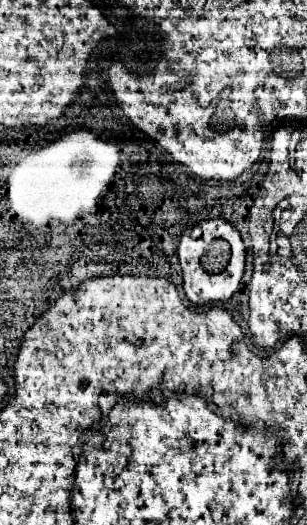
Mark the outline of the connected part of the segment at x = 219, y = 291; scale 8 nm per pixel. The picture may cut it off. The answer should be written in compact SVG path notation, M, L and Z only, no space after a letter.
M224 218L204 220L198 226L202 234L198 238L192 238L190 232L184 232L180 238L180 246L178 246L180 266L184 272L184 292L188 300L194 304L230 300L232 294L238 290L242 274L244 274L246 246L238 230Z

